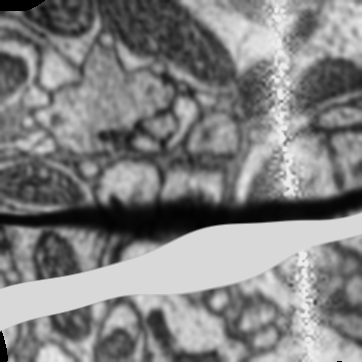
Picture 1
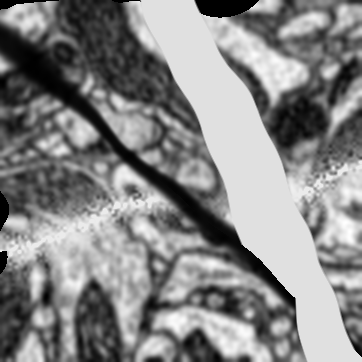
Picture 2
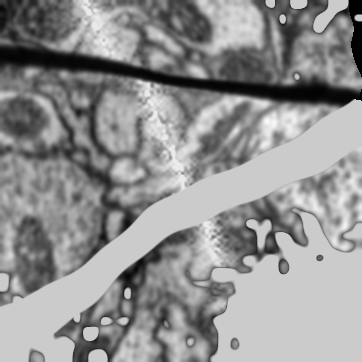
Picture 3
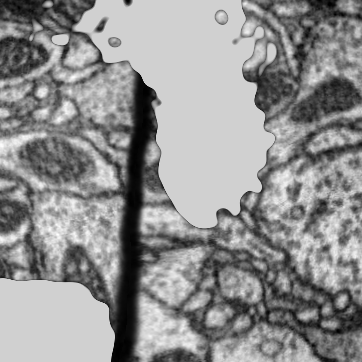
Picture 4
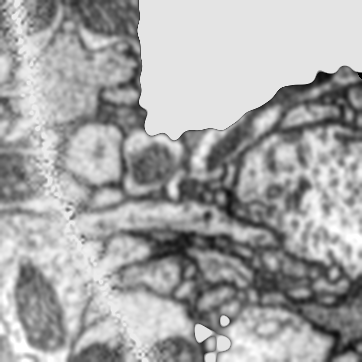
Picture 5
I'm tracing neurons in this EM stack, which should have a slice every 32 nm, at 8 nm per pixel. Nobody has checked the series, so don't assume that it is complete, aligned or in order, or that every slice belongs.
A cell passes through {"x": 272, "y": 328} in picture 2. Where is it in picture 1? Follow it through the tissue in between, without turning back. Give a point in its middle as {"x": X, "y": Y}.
{"x": 258, "y": 315}

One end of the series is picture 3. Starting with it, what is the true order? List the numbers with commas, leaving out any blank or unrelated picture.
3, 4, 5, 1, 2

